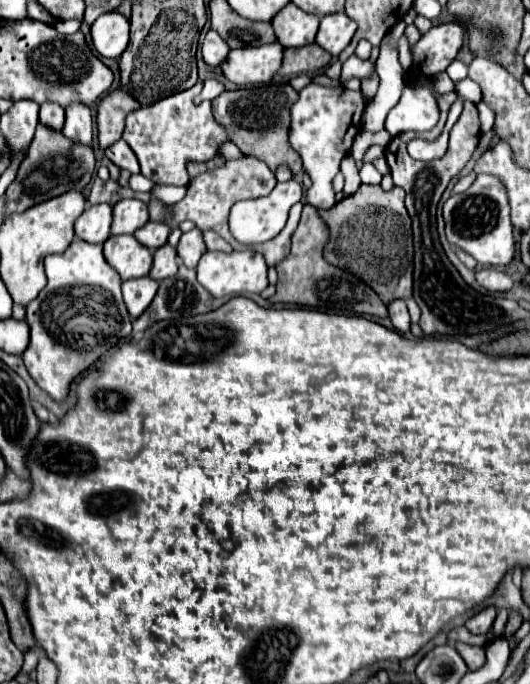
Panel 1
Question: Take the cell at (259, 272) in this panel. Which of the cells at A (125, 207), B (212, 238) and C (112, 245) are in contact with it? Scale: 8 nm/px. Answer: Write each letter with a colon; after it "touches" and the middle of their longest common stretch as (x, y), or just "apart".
A: apart
B: touches (219, 250)
C: apart

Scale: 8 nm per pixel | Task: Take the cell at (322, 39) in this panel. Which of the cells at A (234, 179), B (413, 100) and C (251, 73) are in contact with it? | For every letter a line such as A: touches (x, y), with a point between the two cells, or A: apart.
A: apart
B: apart
C: apart

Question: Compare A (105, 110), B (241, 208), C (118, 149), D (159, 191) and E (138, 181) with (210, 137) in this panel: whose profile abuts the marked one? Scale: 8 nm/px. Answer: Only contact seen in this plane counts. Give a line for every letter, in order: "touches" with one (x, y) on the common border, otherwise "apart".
A: touches (125, 119)
B: apart
C: touches (134, 153)
D: touches (171, 184)
E: touches (147, 177)

